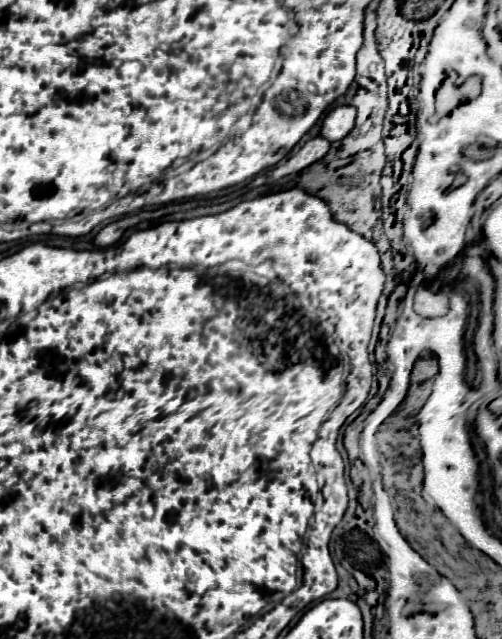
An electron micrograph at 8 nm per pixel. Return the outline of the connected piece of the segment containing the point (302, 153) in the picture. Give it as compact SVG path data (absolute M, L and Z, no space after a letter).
M316 136L316 138L308 140L296 154L292 154L288 160L280 162L272 170L272 174L268 176L268 184L276 182L276 180L280 180L280 178L284 178L288 174L294 174L294 172L300 172L300 170L308 168L310 164L320 160L328 152L328 148L330 148L330 142L326 142L322 136Z

